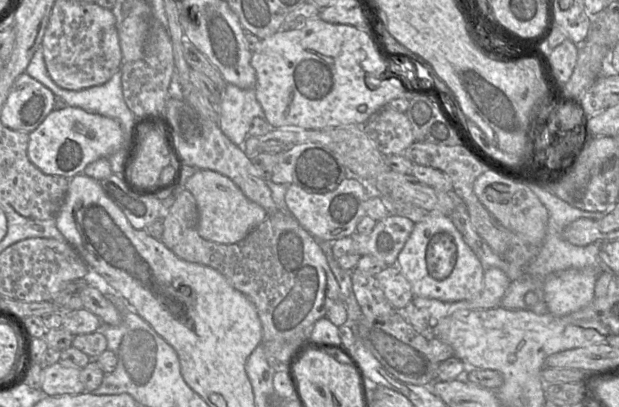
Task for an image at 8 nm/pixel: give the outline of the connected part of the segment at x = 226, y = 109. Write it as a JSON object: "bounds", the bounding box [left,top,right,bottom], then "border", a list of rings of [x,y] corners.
{"bounds":[218,83,265,146],"border":[[[228,83],[221,91],[218,112],[219,128],[238,146],[242,146],[249,136],[248,131],[252,119],[255,117],[265,118],[254,89],[241,89]]]}

